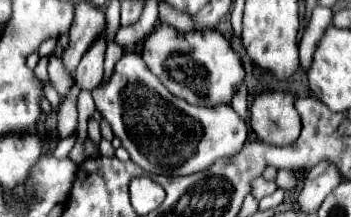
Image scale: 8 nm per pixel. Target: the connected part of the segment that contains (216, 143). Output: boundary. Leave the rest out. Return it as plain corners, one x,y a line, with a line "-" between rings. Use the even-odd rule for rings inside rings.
124,53
108,83
92,91
96,111
112,125
130,159
146,173
190,175
210,167
216,159
234,157
248,137
246,123
230,105
204,109
174,97
160,79
150,73
140,53

